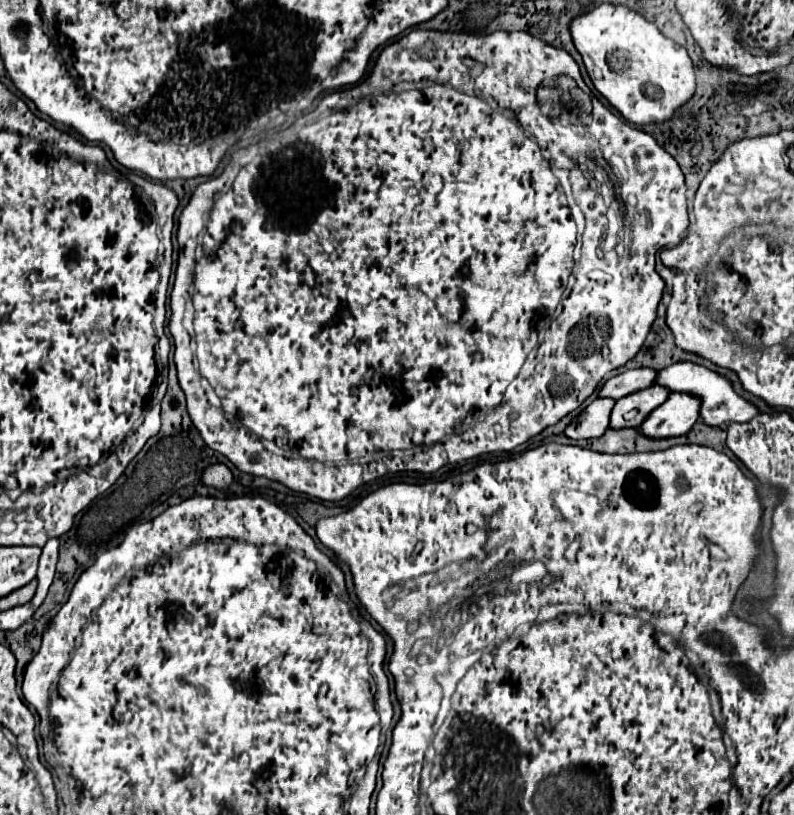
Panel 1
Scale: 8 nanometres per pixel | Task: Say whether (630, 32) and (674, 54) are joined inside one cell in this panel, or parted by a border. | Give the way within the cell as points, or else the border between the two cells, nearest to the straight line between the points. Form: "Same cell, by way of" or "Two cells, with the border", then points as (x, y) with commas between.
Same cell, by way of (652, 52)

